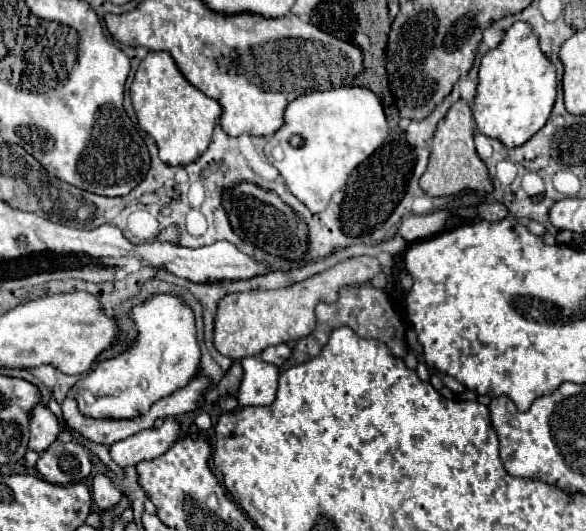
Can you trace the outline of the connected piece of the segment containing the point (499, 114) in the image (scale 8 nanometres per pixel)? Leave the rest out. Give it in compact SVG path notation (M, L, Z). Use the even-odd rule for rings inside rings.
M526 22L512 24L502 42L484 54L478 72L478 90L472 104L472 116L478 130L500 140L506 148L528 142L548 120L556 100L556 68L542 54L538 38Z

